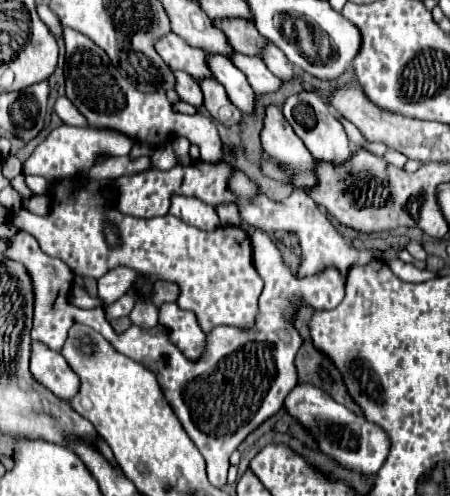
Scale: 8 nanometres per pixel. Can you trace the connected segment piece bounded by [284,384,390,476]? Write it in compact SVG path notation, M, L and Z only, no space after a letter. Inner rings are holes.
M298 384L284 400L288 414L292 414L298 422L302 422L318 440L322 452L338 460L340 464L354 468L362 474L376 474L384 464L390 450L390 436L386 430L380 430L378 424L368 422L364 416L354 414L346 406L334 402L324 390L308 384Z

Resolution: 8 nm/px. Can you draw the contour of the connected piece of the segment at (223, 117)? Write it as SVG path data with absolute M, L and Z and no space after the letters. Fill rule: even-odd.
M202 80L200 88L204 92L204 108L216 122L224 126L234 126L242 122L240 110L230 102L222 84L218 84L216 80Z

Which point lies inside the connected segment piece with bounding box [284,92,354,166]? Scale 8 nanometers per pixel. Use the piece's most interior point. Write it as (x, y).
(312, 120)

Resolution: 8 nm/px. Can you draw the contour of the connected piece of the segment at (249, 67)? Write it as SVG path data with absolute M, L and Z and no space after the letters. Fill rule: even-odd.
M234 52L232 54L232 62L234 62L236 68L240 68L246 74L250 86L254 88L254 92L258 96L272 94L272 92L278 92L280 90L282 80L276 78L274 74L270 74L270 70L262 62L262 58L250 58L250 56L244 56L244 54Z

